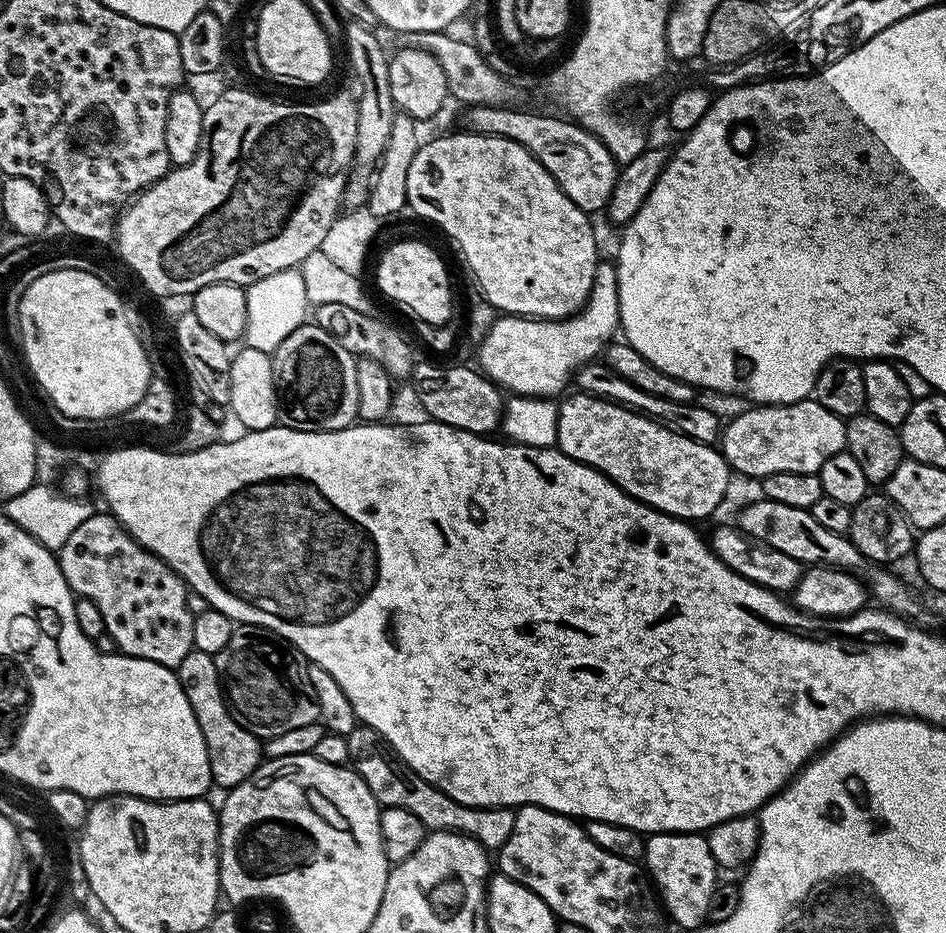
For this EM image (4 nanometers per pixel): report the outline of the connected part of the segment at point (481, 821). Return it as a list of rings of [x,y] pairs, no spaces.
[[[358,726],[348,735],[348,764],[366,782],[377,804],[386,808],[410,810],[420,819],[425,829],[434,832],[461,832],[473,836],[486,850],[499,850],[514,830],[516,808],[475,808],[459,804],[433,784],[428,784],[416,771],[408,767],[392,747],[373,728]]]

